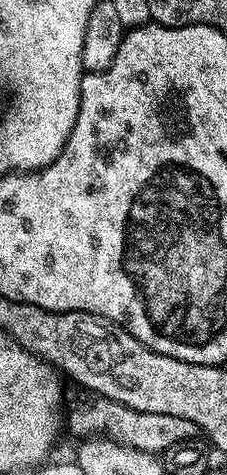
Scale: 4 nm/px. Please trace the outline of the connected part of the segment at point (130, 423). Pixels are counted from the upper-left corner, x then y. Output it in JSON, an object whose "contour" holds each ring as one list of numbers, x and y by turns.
{"contour":[[87,395,80,405,75,405,67,413,67,425,76,433,76,438,86,439,101,432,112,440,145,451,162,455,173,443,189,441,200,436,199,428,187,419,177,419,177,415,157,415,153,411,133,411,113,399,98,395]]}

